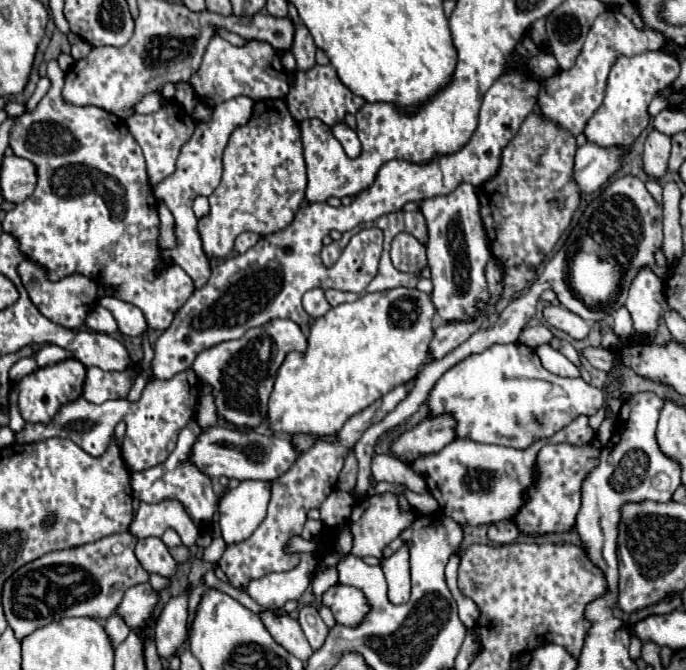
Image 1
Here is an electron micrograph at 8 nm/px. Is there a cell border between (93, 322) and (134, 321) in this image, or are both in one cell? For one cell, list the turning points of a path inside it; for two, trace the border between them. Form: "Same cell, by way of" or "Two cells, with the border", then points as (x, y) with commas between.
Two cells, with the border (97, 303), (101, 304), (103, 307), (106, 307), (109, 311), (111, 311), (113, 317), (115, 317), (116, 319), (118, 331)

